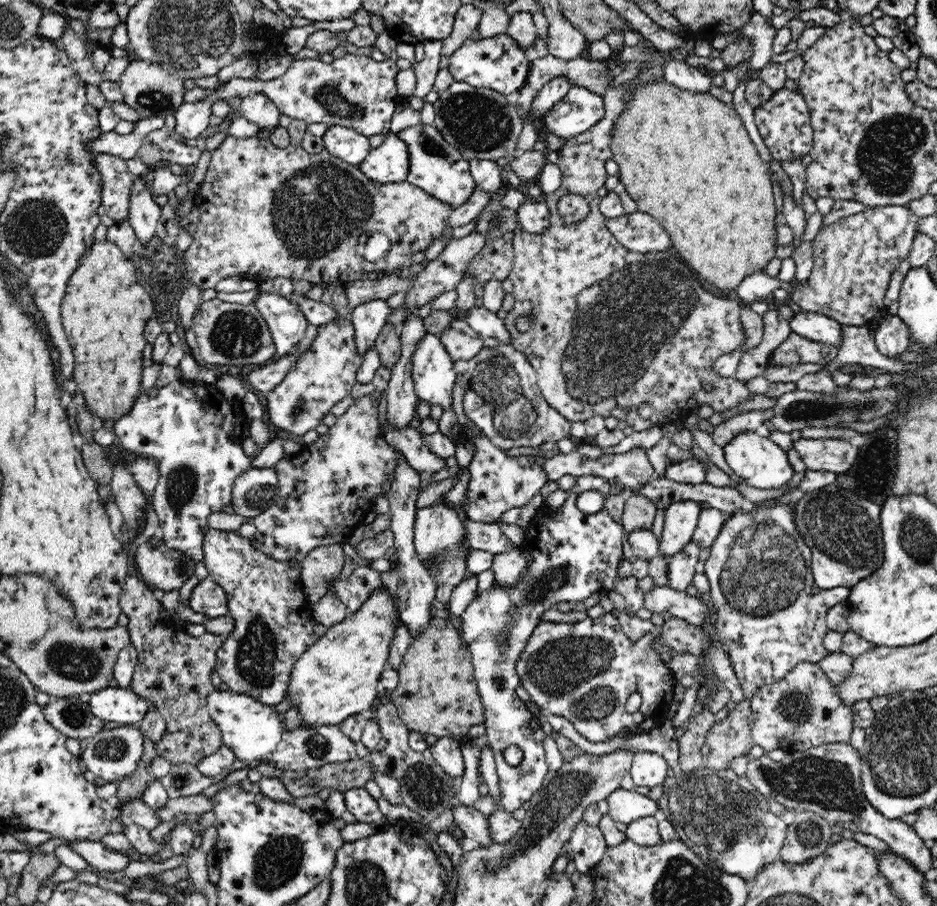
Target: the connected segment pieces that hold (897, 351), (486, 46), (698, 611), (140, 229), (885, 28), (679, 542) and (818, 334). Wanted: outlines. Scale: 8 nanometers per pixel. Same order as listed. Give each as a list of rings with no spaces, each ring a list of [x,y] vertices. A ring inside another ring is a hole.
[[[886,315],[872,324],[875,346],[884,356],[899,357],[912,342],[908,325],[898,315]]]
[[[507,34],[480,40],[468,38],[450,55],[449,70],[457,82],[466,82],[474,88],[490,88],[502,95],[512,94],[522,88],[531,68],[524,51]]]
[[[660,586],[646,593],[646,608],[651,612],[669,612],[672,617],[680,618],[689,624],[703,627],[711,617],[706,603],[697,596],[688,596],[670,587]]]
[[[137,177],[131,188],[129,214],[127,221],[134,229],[134,235],[145,246],[151,238],[161,232],[161,208],[156,204],[154,195],[149,190],[147,177]]]
[[[882,15],[872,22],[876,34],[892,40],[894,48],[901,50],[911,60],[921,57],[920,47],[916,44],[913,28],[906,26],[905,19]]]
[[[678,500],[663,509],[660,554],[670,558],[692,540],[699,514],[704,507],[695,500]]]
[[[798,311],[788,318],[792,332],[817,342],[841,345],[840,323],[820,313]]]

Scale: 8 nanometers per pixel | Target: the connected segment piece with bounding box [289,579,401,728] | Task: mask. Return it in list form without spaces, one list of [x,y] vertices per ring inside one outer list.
[[[395,580],[377,589],[354,613],[328,628],[327,632],[296,661],[291,672],[292,704],[302,715],[303,724],[316,728],[320,724],[339,725],[350,714],[368,713],[378,696],[377,685],[389,657],[392,639],[401,622],[395,618],[398,610]]]

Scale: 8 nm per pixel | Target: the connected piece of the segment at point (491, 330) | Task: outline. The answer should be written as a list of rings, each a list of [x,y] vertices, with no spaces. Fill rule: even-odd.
[[[454,306],[454,308],[447,311],[452,320],[464,319],[482,338],[488,336],[498,337],[501,343],[510,344],[511,339],[510,335],[508,335],[508,329],[504,327],[504,321],[495,312],[483,306],[472,306],[466,312]]]

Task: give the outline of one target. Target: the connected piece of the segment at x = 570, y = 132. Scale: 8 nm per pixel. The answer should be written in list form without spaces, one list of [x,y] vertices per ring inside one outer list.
[[[573,86],[543,117],[544,129],[564,141],[586,133],[605,116],[604,100],[588,88]]]

